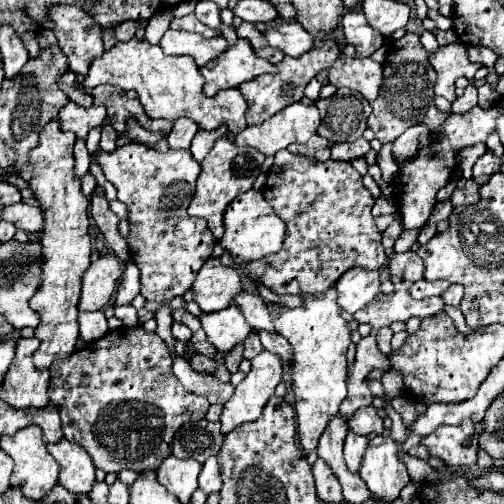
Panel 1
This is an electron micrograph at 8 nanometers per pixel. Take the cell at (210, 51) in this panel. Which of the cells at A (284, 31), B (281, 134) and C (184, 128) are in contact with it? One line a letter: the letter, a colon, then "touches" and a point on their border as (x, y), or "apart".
A: apart
B: apart
C: apart

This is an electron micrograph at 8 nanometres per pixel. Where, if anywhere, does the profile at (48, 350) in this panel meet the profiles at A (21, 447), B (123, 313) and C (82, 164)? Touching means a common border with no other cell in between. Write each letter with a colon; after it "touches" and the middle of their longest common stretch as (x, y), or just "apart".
A: apart
B: apart
C: touches (74, 170)

